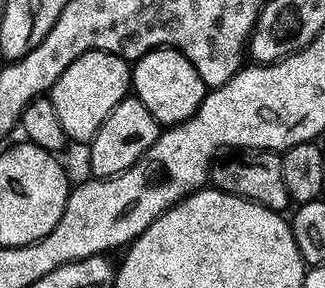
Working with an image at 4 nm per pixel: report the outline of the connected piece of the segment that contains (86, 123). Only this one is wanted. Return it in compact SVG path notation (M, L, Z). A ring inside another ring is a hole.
M91 50L89 53L82 53L75 62L55 81L55 86L49 91L49 98L60 119L60 125L72 142L90 142L96 131L105 123L109 111L121 103L121 99L128 96L131 89L131 65L126 57L118 57L105 51Z

